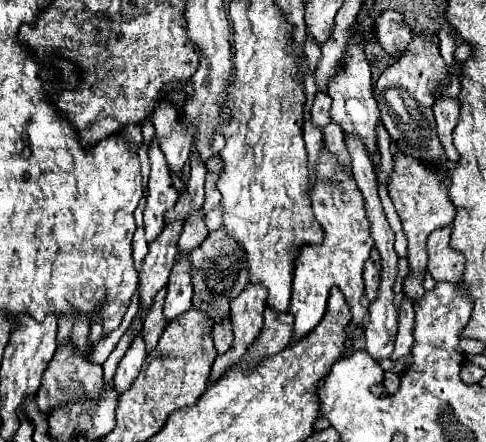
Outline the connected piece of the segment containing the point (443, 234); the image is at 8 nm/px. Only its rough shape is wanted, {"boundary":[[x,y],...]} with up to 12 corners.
{"boundary":[[451,228],[427,238],[427,272],[437,282],[459,284],[463,256],[449,246]]}

